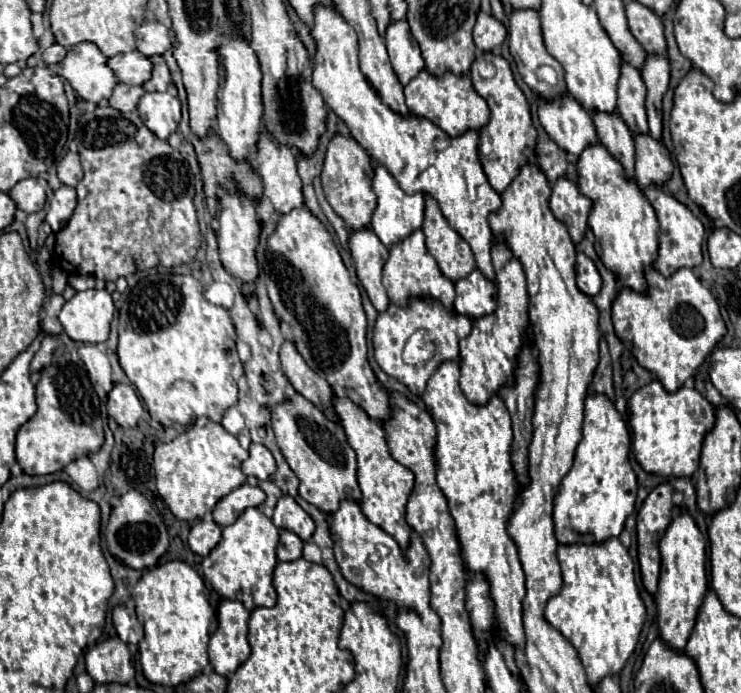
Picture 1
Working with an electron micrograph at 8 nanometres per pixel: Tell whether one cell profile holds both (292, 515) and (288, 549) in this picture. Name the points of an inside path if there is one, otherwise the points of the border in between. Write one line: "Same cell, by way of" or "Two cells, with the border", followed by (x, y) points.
Two cells, with the border (280, 529), (291, 530), (291, 532), (295, 532), (295, 534), (297, 534), (297, 536), (299, 536), (299, 538), (301, 538), (301, 540), (304, 541)

